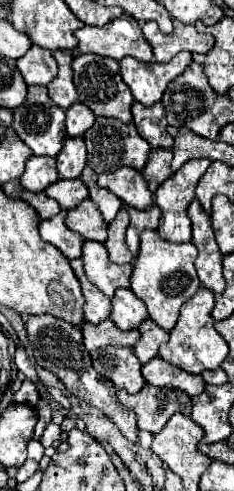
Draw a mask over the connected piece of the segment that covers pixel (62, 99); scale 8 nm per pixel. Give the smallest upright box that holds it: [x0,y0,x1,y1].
[48,51,78,109]

